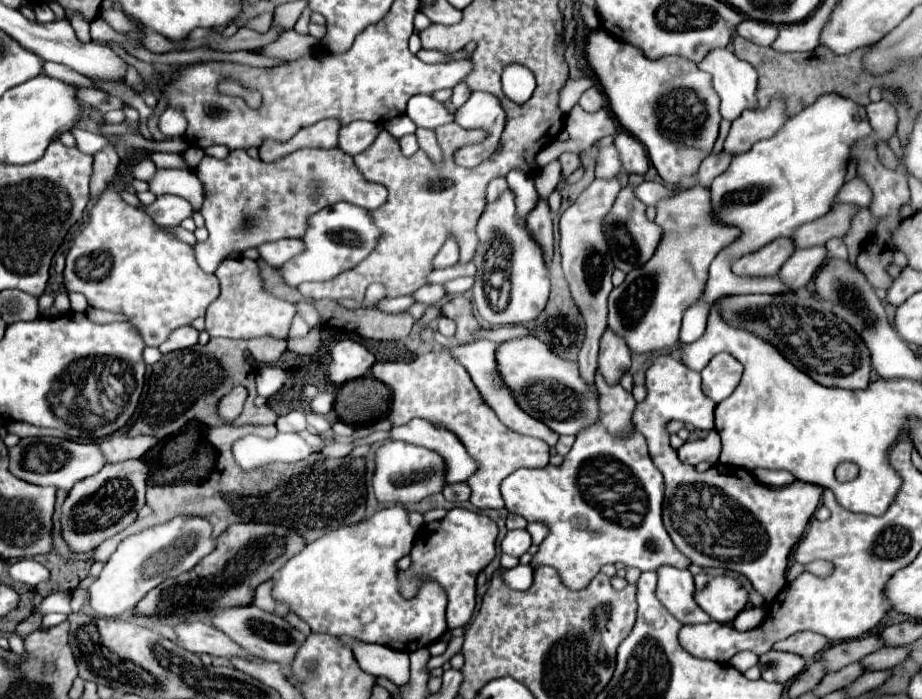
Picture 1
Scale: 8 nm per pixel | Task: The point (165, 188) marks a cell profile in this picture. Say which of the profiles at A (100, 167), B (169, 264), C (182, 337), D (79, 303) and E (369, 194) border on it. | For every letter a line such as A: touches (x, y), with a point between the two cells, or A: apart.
A: apart
B: apart
C: apart
D: apart
E: touches (204, 188)

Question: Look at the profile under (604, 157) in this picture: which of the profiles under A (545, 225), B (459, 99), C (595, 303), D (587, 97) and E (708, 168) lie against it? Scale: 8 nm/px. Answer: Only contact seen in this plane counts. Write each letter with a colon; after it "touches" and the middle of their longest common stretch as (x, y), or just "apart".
A: apart
B: apart
C: touches (606, 178)
D: apart
E: apart

